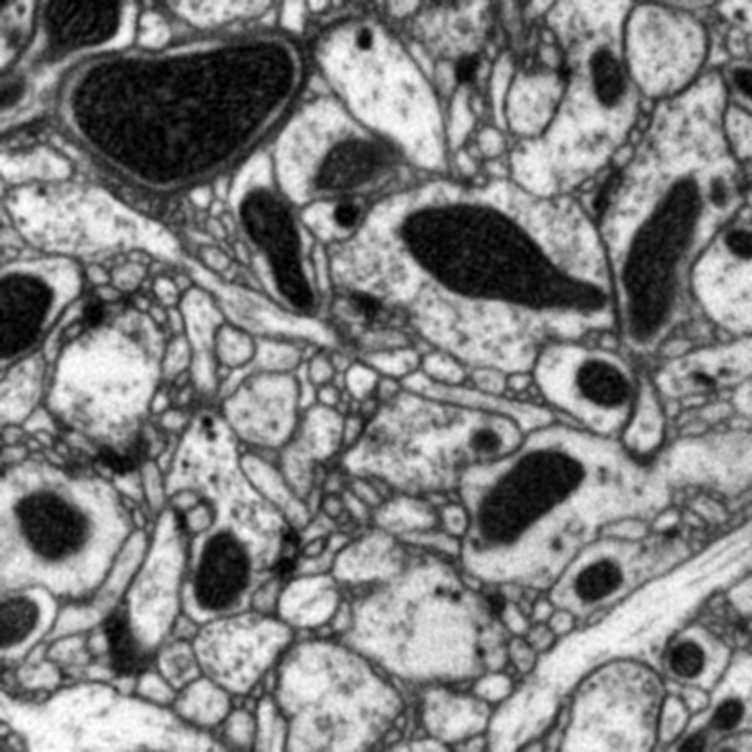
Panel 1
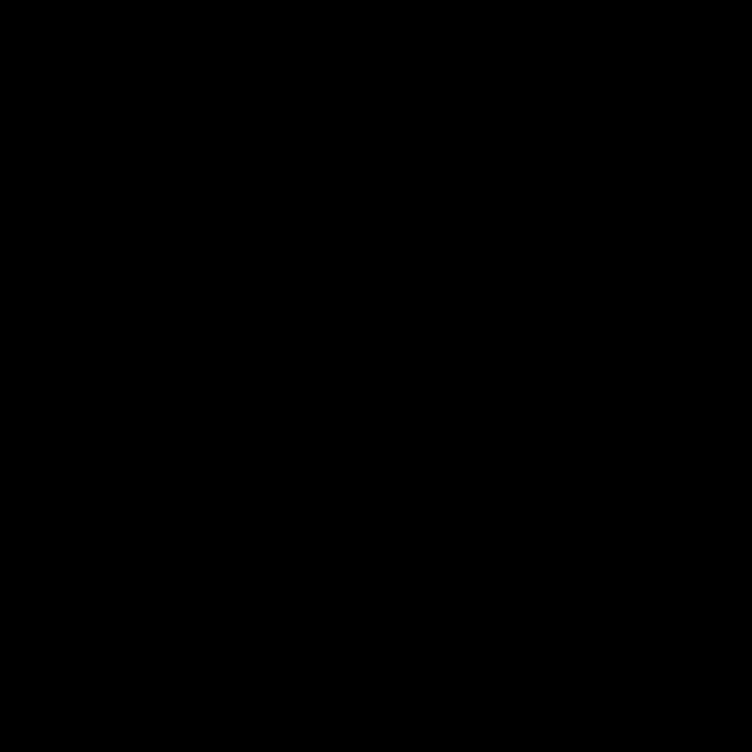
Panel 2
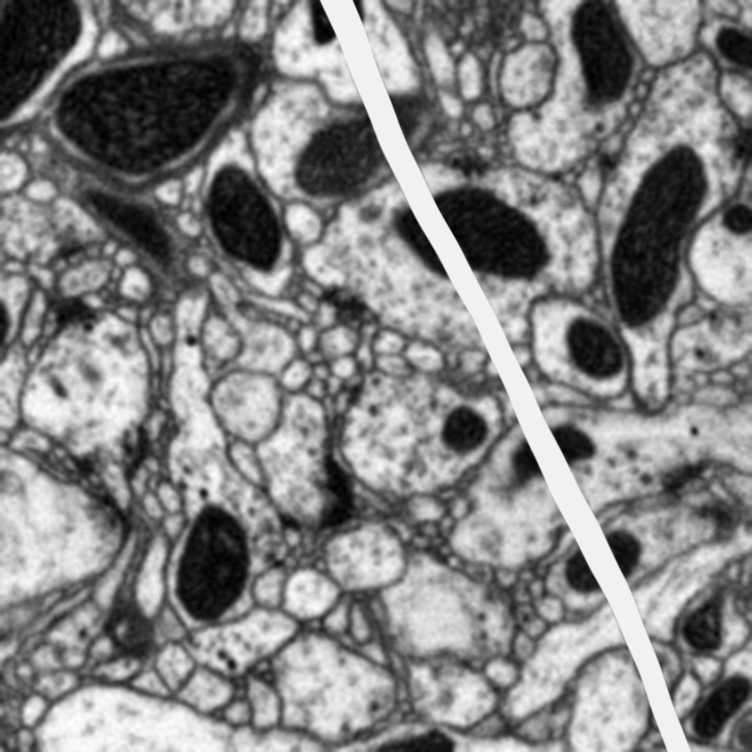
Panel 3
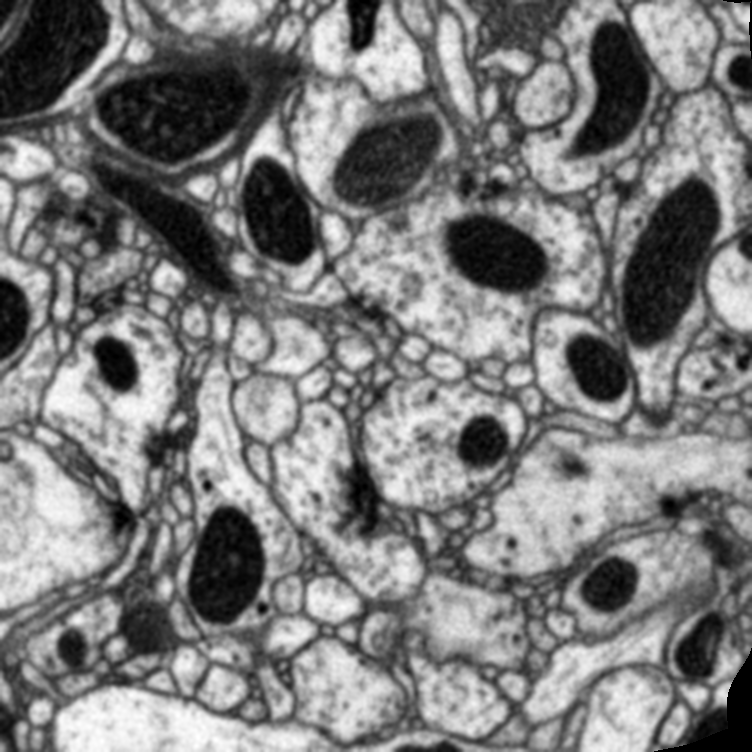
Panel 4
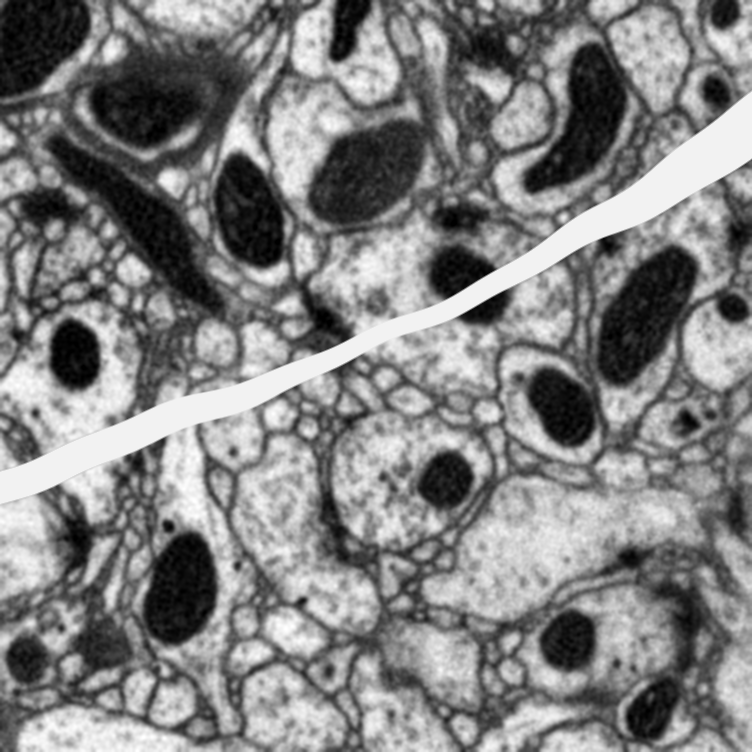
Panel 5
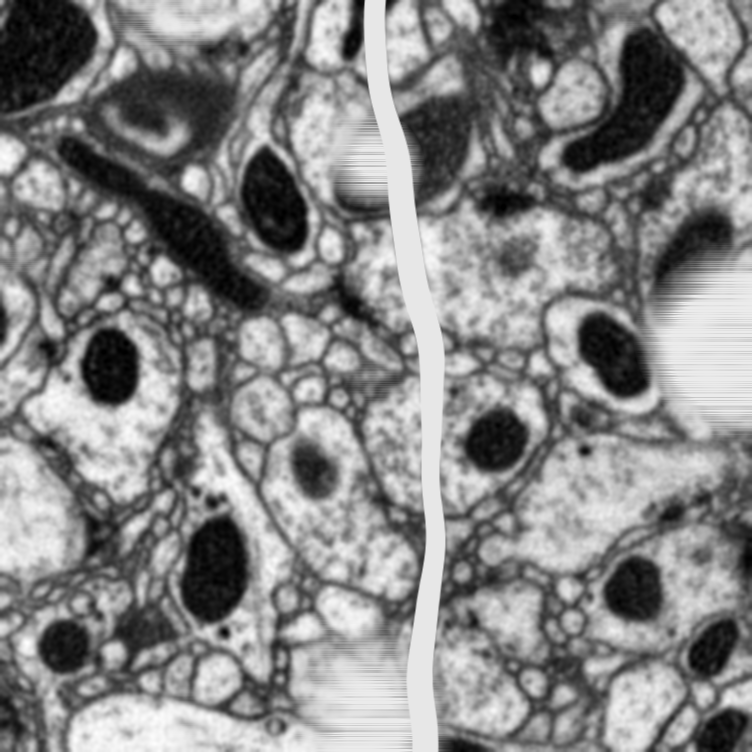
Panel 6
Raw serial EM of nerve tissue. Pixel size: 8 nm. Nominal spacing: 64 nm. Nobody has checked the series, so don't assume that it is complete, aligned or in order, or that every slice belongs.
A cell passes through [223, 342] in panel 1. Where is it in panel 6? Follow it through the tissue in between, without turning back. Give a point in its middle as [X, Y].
[259, 340]

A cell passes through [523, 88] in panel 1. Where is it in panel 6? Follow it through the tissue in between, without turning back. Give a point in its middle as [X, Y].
[576, 95]

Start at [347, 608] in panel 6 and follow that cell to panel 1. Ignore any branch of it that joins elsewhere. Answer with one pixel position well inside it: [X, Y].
[309, 601]

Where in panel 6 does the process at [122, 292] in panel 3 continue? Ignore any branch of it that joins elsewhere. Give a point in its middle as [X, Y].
[164, 271]

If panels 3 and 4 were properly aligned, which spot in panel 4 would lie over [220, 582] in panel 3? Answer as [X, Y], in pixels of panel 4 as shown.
[233, 584]

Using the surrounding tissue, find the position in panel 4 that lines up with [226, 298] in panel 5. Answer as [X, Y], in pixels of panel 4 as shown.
[262, 292]

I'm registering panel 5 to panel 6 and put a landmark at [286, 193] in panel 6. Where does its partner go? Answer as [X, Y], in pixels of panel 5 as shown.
[262, 200]

